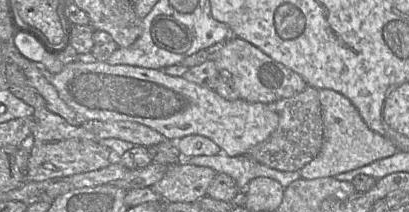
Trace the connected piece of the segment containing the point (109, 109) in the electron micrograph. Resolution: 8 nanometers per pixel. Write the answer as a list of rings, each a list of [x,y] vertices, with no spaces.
[[[79,57],[67,63],[56,74],[50,74],[44,69],[43,73],[62,100],[84,119],[137,122],[157,131],[165,140],[172,142],[188,135],[201,135],[216,143],[221,149],[220,153],[231,157],[247,155],[253,147],[271,135],[279,121],[277,113],[268,104],[226,100],[212,89],[189,82],[182,76],[167,75],[159,69],[110,65],[105,61]]]

